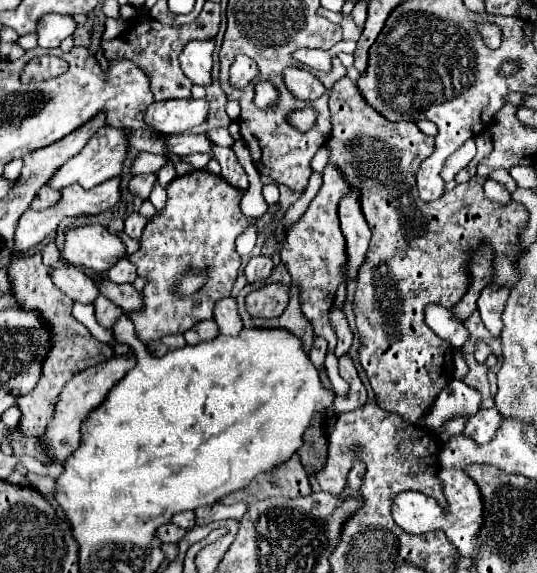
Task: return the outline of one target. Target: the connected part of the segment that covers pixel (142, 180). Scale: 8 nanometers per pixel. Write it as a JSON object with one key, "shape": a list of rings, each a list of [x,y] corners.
{"shape":[[[139,174],[139,176],[133,176],[131,182],[129,182],[129,190],[135,196],[147,200],[151,190],[153,190],[153,186],[155,186],[155,180],[157,180],[157,174]]]}

